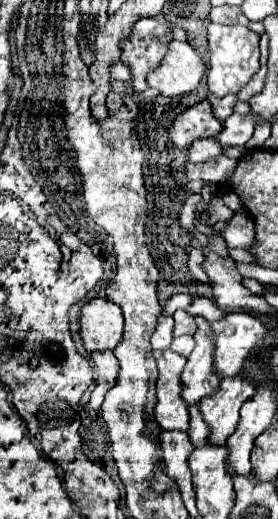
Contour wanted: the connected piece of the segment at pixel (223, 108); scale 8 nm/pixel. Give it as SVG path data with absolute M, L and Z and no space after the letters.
M208 95L208 101L210 101L212 109L214 109L214 115L216 115L220 121L228 119L228 117L234 113L232 107L234 107L236 99L238 99L236 95L228 95L228 97L222 97L222 99L218 99L218 97L214 97L214 95Z

